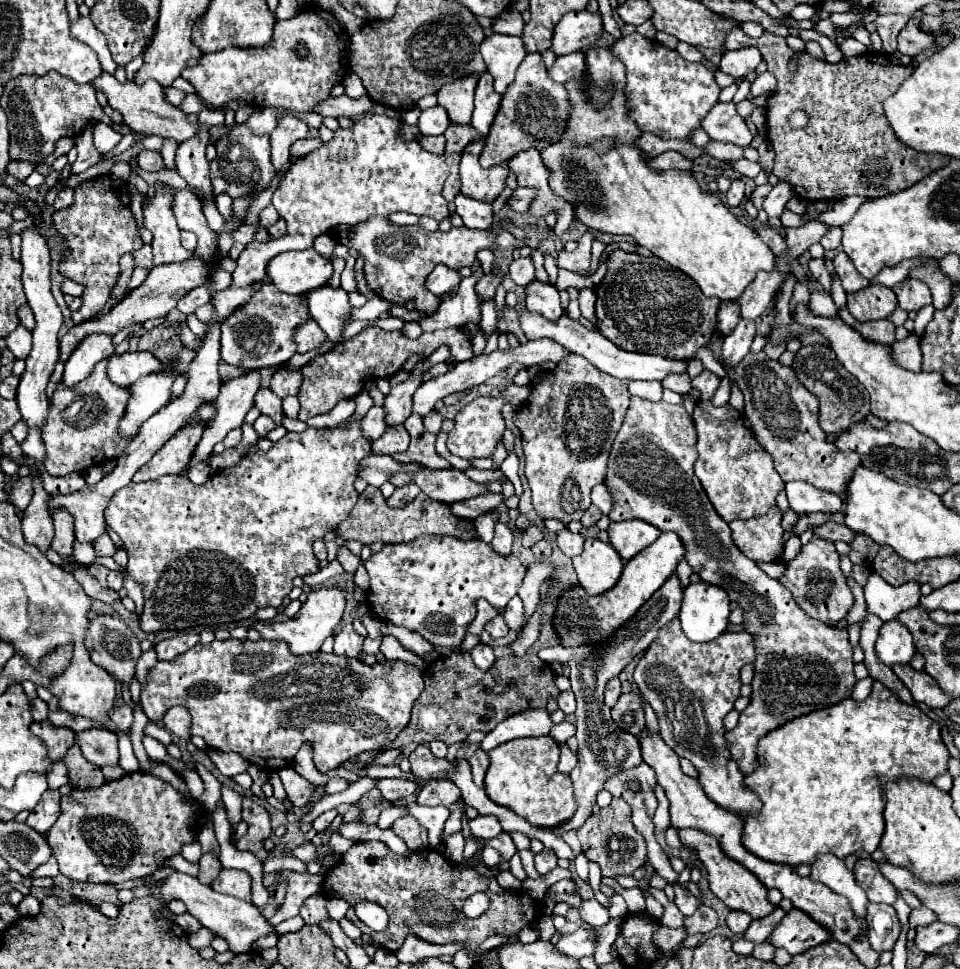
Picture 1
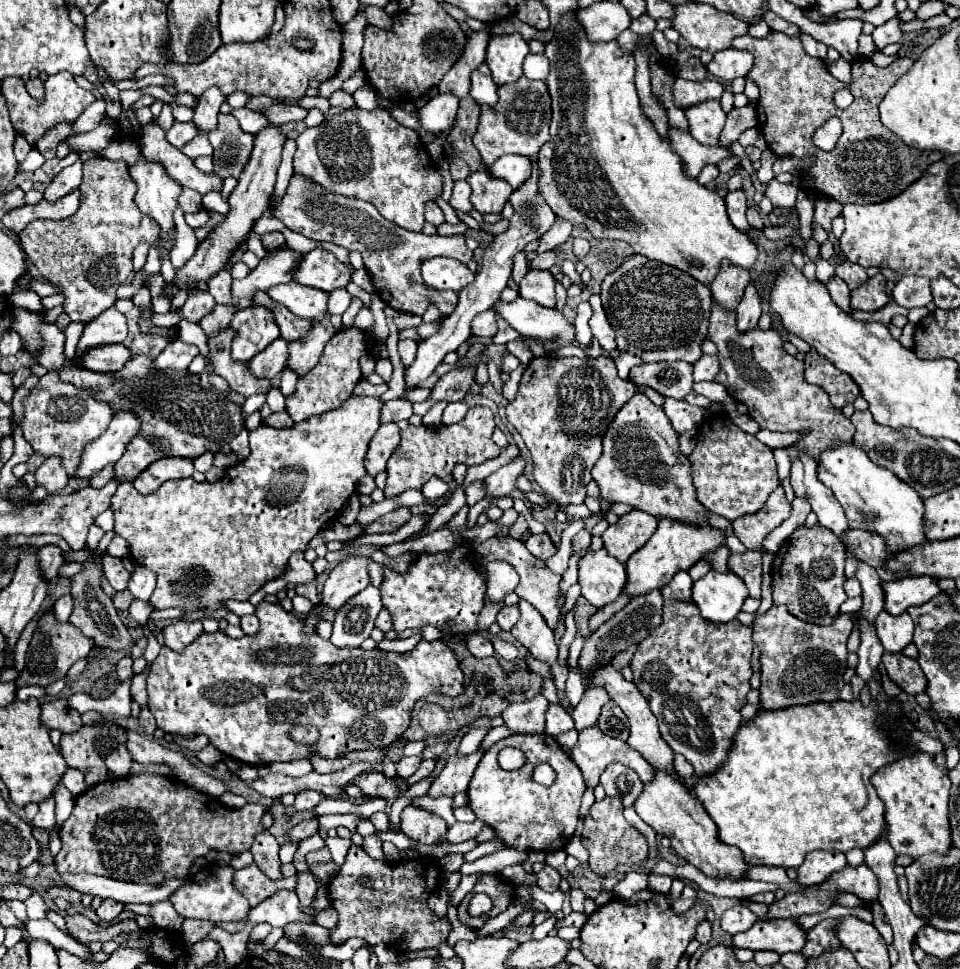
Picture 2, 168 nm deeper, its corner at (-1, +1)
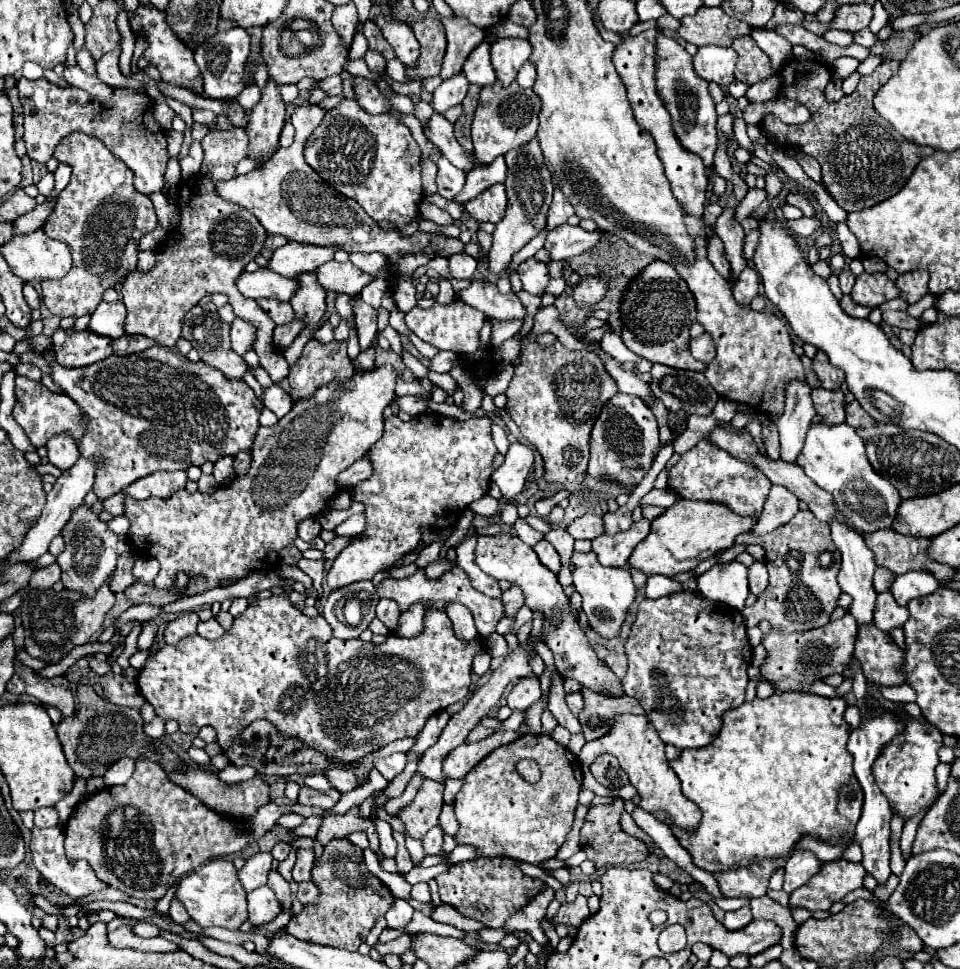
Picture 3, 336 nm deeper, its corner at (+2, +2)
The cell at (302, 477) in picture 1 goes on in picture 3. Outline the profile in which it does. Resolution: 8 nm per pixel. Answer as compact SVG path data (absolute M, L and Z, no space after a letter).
M383 365L383 367L373 367L365 373L355 373L351 381L347 381L345 385L325 385L321 387L311 399L307 401L299 401L293 405L293 409L283 417L279 419L275 425L271 427L259 427L257 431L257 437L253 439L253 449L251 449L251 467L245 475L235 475L233 481L229 481L227 485L221 485L217 487L215 493L201 493L201 491L195 491L195 493L189 493L187 489L179 489L177 493L173 493L173 497L167 497L165 501L161 501L161 497L149 497L145 501L137 501L133 497L129 497L125 493L125 517L129 519L131 527L129 527L129 541L131 541L131 549L133 551L139 551L139 553L149 553L151 557L155 557L161 565L161 571L155 579L155 589L175 589L175 579L177 579L177 573L187 573L189 575L189 583L185 589L179 591L179 597L193 597L197 593L203 593L207 589L215 589L215 587L221 587L223 583L233 583L237 579L243 579L247 577L249 573L253 571L275 571L279 567L279 551L283 547L289 547L293 545L293 541L297 539L297 525L303 521L303 519L309 519L309 517L315 517L319 513L323 513L327 507L329 507L329 501L335 497L337 491L341 491L341 485L337 483L337 477L339 473L343 473L345 469L349 469L355 461L359 461L371 447L375 441L379 441L379 437L383 435L383 409L395 399L395 369L391 365Z

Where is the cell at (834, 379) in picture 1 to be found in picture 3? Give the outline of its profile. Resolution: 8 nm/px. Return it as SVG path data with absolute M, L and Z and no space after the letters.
M817 351L817 355L813 357L813 371L821 381L821 387L829 389L829 391L837 391L841 387L841 383L845 381L845 373L837 367L833 367L829 363L829 359L825 357L825 353Z

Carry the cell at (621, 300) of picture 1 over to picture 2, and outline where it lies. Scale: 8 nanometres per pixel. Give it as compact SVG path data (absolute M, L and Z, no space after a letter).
M634 254L632 258L628 258L628 262L624 262L624 266L620 266L616 272L612 272L612 274L608 274L608 278L604 278L600 298L602 298L602 306L606 310L608 322L616 332L618 350L636 354L644 362L684 360L688 364L694 364L702 356L700 344L708 334L708 314L710 314L712 294L710 294L708 286L700 284L690 274L686 274L674 266Z

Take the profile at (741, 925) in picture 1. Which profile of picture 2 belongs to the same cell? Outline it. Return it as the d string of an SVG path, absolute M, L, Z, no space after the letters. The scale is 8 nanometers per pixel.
M736 904L734 908L726 910L720 924L722 930L726 930L728 934L738 934L738 932L746 932L754 922L756 922L756 914L752 914L744 904Z

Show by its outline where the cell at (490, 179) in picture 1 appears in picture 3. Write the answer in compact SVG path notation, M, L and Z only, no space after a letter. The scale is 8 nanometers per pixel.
M493 185L485 193L481 193L481 197L465 203L465 211L479 223L481 221L497 223L505 215L505 207L507 207L505 185Z

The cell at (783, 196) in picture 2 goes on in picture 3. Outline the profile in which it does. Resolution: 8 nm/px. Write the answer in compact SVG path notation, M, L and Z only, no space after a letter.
M793 193L793 194L788 194L786 196L786 202L798 207L800 210L807 215L807 217L813 217L813 213L815 213L815 209L807 199L807 193Z

